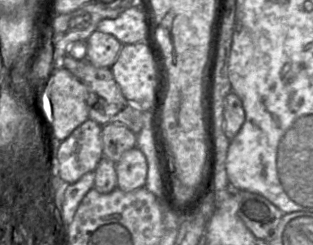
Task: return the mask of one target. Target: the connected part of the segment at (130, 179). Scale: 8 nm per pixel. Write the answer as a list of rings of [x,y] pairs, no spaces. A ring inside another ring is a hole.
[[[134,147],[123,153],[115,163],[117,188],[124,192],[131,192],[143,188],[147,176],[147,161],[144,154]]]

